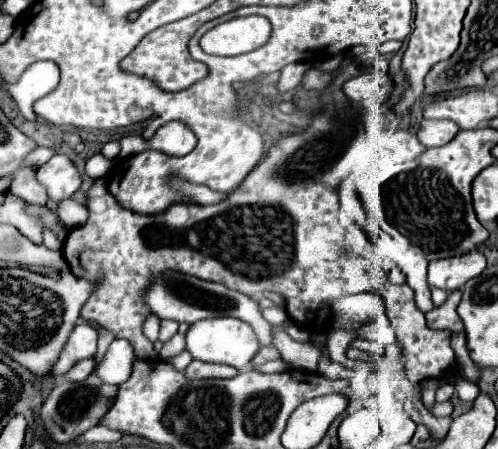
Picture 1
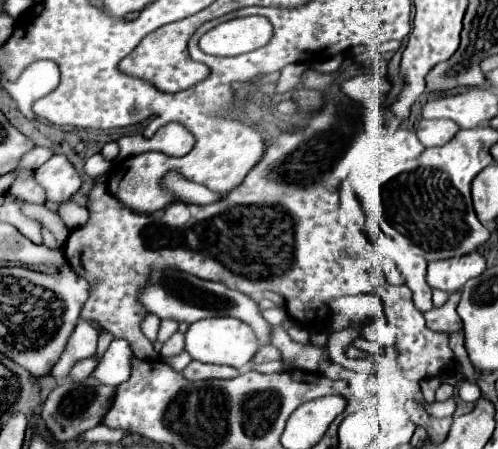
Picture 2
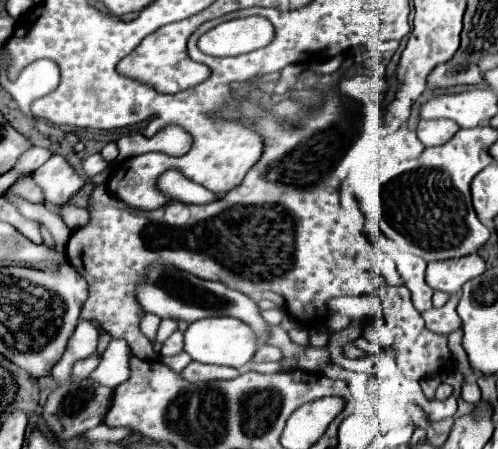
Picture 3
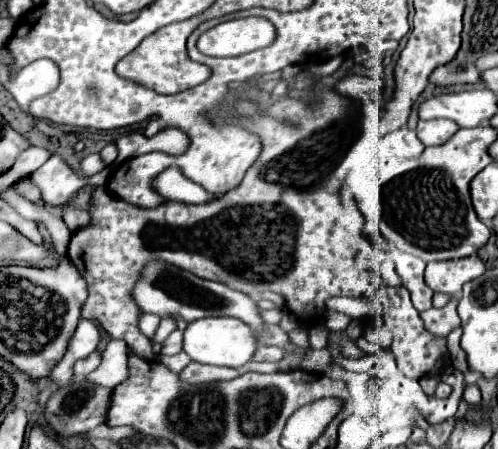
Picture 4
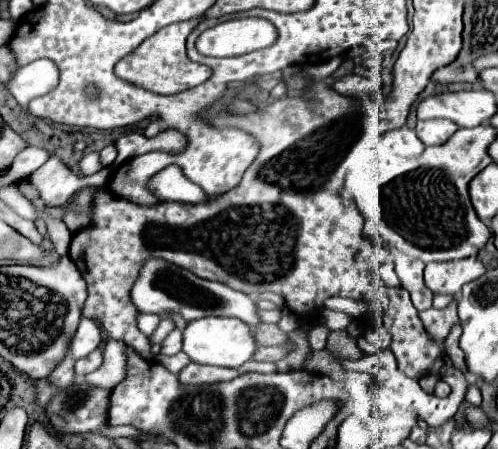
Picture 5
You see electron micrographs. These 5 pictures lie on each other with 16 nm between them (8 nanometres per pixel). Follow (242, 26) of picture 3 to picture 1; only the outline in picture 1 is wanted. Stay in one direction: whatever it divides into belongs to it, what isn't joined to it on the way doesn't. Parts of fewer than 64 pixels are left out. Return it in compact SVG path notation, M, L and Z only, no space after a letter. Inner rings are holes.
M246 16L242 20L234 18L208 30L200 38L200 48L206 54L238 56L242 52L252 52L264 46L270 40L270 36L272 36L272 26L268 24L266 18L262 16ZM260 32L270 32L270 34L260 34Z

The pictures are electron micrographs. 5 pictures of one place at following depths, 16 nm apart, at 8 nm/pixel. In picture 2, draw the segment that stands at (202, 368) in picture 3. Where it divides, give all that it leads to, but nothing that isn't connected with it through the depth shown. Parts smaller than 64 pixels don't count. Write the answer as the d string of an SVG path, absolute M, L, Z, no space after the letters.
M190 362L182 376L190 382L198 382L198 380L228 380L228 378L236 378L240 372L236 368L228 368L228 366L212 366L212 364L202 364L202 362Z

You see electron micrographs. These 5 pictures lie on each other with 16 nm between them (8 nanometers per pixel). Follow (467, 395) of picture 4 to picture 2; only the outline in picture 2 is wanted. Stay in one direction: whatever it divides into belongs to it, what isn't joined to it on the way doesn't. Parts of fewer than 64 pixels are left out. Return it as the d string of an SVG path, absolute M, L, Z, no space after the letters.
M466 379L459 384L458 396L466 402L476 402L481 396L481 391L476 383L468 382Z

